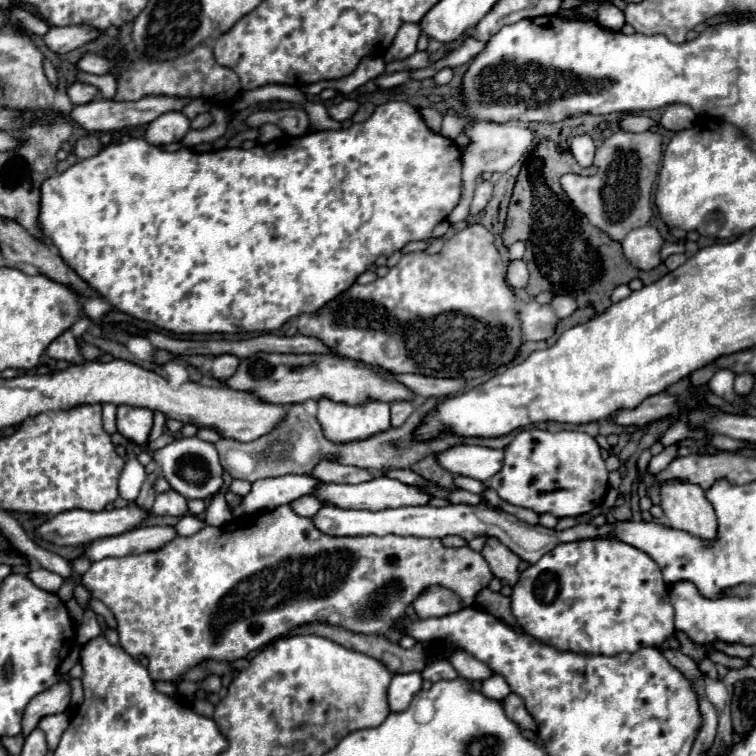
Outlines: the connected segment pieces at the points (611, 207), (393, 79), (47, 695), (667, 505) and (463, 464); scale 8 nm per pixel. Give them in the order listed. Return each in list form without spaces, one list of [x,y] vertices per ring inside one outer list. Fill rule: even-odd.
[[[618,130],[608,136],[598,148],[594,156],[596,174],[594,176],[562,176],[562,188],[572,200],[572,204],[600,230],[604,230],[612,240],[622,240],[632,228],[640,228],[648,224],[652,218],[650,196],[652,186],[660,170],[662,160],[662,136],[658,132],[624,132]]]
[[[394,72],[390,76],[386,76],[386,74],[384,76],[378,76],[376,78],[376,84],[380,88],[392,88],[392,86],[398,86],[398,84],[402,84],[406,80],[410,80],[410,72]]]
[[[60,682],[48,688],[48,692],[42,692],[36,698],[32,698],[24,710],[22,736],[28,736],[38,726],[40,718],[64,712],[68,704],[70,704],[70,686],[66,682]]]
[[[670,480],[660,486],[662,510],[666,524],[674,530],[684,530],[702,540],[718,538],[718,520],[706,494],[696,484]]]
[[[460,444],[442,452],[438,456],[438,462],[452,474],[470,476],[470,478],[486,482],[502,470],[504,450]]]

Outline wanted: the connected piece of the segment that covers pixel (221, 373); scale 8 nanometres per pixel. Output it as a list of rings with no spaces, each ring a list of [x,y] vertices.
[[[220,354],[220,356],[214,358],[214,366],[212,366],[210,374],[216,380],[226,380],[228,376],[232,376],[232,372],[236,372],[238,364],[240,364],[238,356],[234,356],[234,354]]]

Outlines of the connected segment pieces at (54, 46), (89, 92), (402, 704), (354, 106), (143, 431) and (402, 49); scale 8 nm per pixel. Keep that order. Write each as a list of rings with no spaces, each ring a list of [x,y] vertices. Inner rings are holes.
[[[66,26],[66,28],[50,28],[48,34],[42,38],[44,44],[56,52],[56,54],[66,54],[74,48],[80,48],[82,44],[94,40],[100,32],[84,26]]]
[[[76,82],[76,84],[68,86],[66,94],[68,94],[68,98],[70,98],[72,104],[86,104],[86,102],[94,100],[94,96],[98,94],[98,90],[96,90],[94,86],[88,86],[88,84],[80,84],[80,82]]]
[[[418,672],[394,674],[388,686],[388,706],[390,712],[402,712],[408,708],[412,696],[422,688],[422,676]]]
[[[346,98],[346,100],[342,100],[340,104],[330,106],[330,108],[328,108],[328,114],[330,114],[334,120],[340,120],[340,122],[342,122],[342,120],[352,118],[356,110],[358,110],[358,102],[356,102],[356,100]]]
[[[118,406],[118,432],[134,444],[146,444],[152,430],[152,412],[148,408]]]
[[[416,22],[402,24],[402,28],[398,30],[398,34],[396,34],[392,46],[388,48],[384,60],[392,62],[392,60],[402,60],[402,58],[412,56],[416,52],[416,44],[418,44],[420,34],[422,34],[420,24],[416,24]]]

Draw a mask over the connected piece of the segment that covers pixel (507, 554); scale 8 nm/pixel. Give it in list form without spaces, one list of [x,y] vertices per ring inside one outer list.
[[[488,538],[486,546],[482,548],[482,556],[490,564],[496,578],[506,580],[510,586],[514,586],[518,582],[518,578],[520,578],[520,570],[518,570],[520,558],[510,548],[506,548],[500,540]]]

